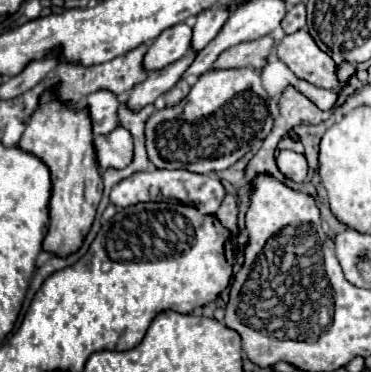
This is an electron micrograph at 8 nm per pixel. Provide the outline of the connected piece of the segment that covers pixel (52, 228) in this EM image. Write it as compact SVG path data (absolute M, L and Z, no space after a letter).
M43 94L39 110L29 118L25 126L19 148L37 156L51 172L49 232L43 240L43 250L59 258L75 254L91 230L103 192L103 182L97 172L93 150L91 120L87 112L83 108L75 110L69 104L59 104L51 94Z

